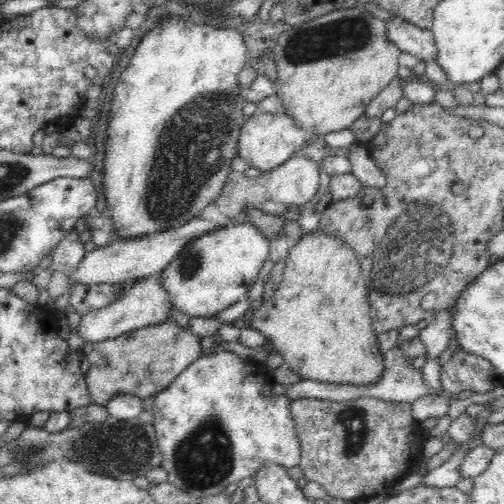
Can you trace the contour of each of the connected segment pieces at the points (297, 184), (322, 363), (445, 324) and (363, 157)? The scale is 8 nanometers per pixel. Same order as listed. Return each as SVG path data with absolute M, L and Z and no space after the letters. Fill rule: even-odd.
M300 151L292 155L282 166L272 172L261 174L258 178L240 178L237 182L225 183L220 196L215 198L219 210L235 222L246 222L244 208L259 208L266 214L280 214L286 210L294 209L304 202L316 200L318 192L323 189L323 183L317 164L308 159Z
M318 228L316 232L303 232L296 244L290 246L288 254L284 258L284 274L280 288L269 298L264 301L260 308L253 311L252 320L248 326L256 331L260 331L272 343L273 350L278 351L284 359L284 363L299 374L302 379L312 379L319 382L352 384L352 385L370 385L381 378L384 370L384 356L378 349L378 339L376 333L372 331L372 319L370 319L370 305L368 305L368 291L366 283L362 278L361 264L356 253L342 240L333 234L326 234L324 230Z
M455 302L446 310L436 313L428 326L420 331L419 338L426 348L426 358L438 358L448 348L453 335L451 318L454 309Z
M358 143L351 146L352 151L347 154L352 164L352 172L363 186L372 190L382 190L387 183L387 178L376 162L372 160L367 143Z

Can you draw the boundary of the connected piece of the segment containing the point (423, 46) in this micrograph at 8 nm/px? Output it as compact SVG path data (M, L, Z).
M394 18L392 22L388 22L387 28L388 40L401 52L408 52L425 64L436 61L437 48L432 30L420 29L402 18Z

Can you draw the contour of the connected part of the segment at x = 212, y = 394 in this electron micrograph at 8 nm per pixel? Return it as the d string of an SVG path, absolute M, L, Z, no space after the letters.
M223 348L217 354L210 351L208 354L200 355L200 358L197 358L194 364L190 364L170 386L154 396L153 426L156 428L162 456L161 467L166 470L167 481L176 485L180 491L192 495L194 500L202 500L202 498L225 493L229 484L238 483L249 476L253 477L256 471L259 471L264 465L278 465L284 467L284 469L298 466L302 460L302 451L300 451L300 439L298 439L298 433L296 433L296 423L294 423L290 406L291 402L286 396L277 396L273 393L272 380L266 378L264 368L258 368L256 364L246 362L239 355Z

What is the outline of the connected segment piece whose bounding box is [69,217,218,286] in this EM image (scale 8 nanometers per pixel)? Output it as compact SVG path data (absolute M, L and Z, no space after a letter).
M198 217L194 218L192 222L170 228L170 230L158 230L158 232L142 234L136 238L117 238L110 244L86 252L81 262L72 271L69 281L71 284L83 282L92 286L98 282L117 284L130 280L130 278L142 279L143 277L158 275L160 270L164 270L168 262L184 248L184 244L188 244L190 240L194 240L194 238L214 230L214 228L218 228L218 225Z

